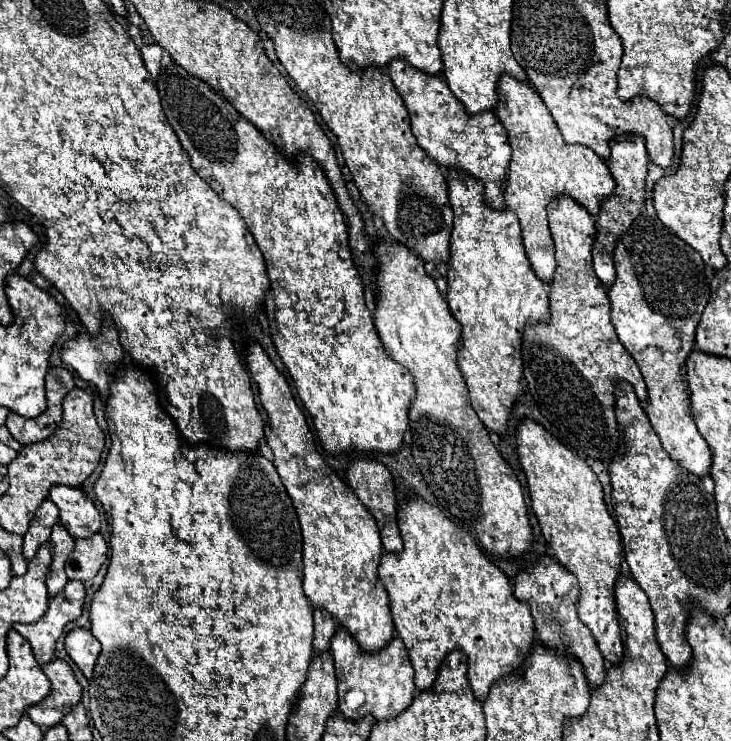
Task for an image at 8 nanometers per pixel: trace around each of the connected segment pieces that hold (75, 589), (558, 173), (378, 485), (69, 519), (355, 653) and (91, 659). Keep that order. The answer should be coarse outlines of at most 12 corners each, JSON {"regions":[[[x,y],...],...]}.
{"regions":[[[68,582],[32,624],[14,624],[40,666],[54,660],[64,626],[80,618],[86,590]],[[498,80],[512,146],[506,206],[534,274],[552,284],[548,204],[596,218],[616,184],[606,162],[564,144],[532,86]],[[354,460],[348,482],[374,516],[384,550],[402,552],[390,472]],[[52,486],[60,524],[72,538],[100,530],[100,512],[82,488]],[[340,628],[330,646],[340,712],[378,722],[412,704],[414,668],[394,636],[364,654]],[[86,628],[68,632],[68,656],[92,678],[102,650]]]}

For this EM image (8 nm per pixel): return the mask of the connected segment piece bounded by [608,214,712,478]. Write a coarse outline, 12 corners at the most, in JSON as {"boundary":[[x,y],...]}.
{"boundary":[[644,214],[618,240],[612,322],[676,464],[710,476],[686,360],[700,254]]}

